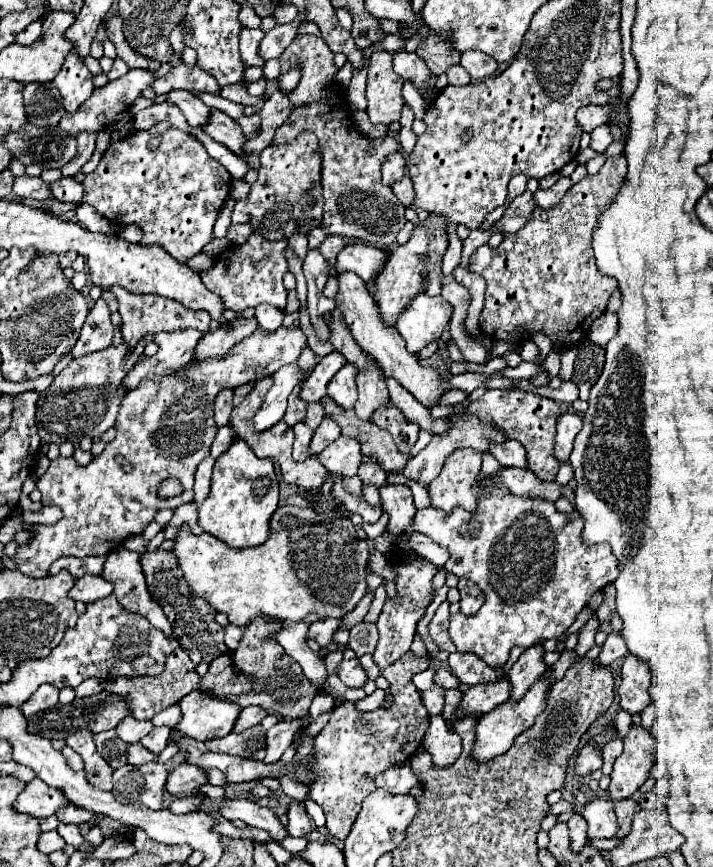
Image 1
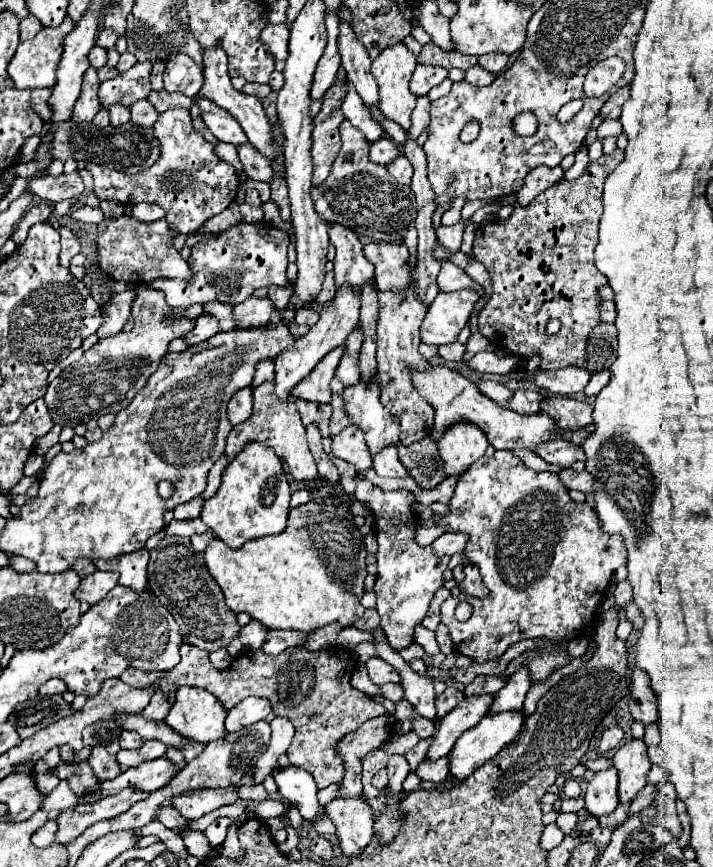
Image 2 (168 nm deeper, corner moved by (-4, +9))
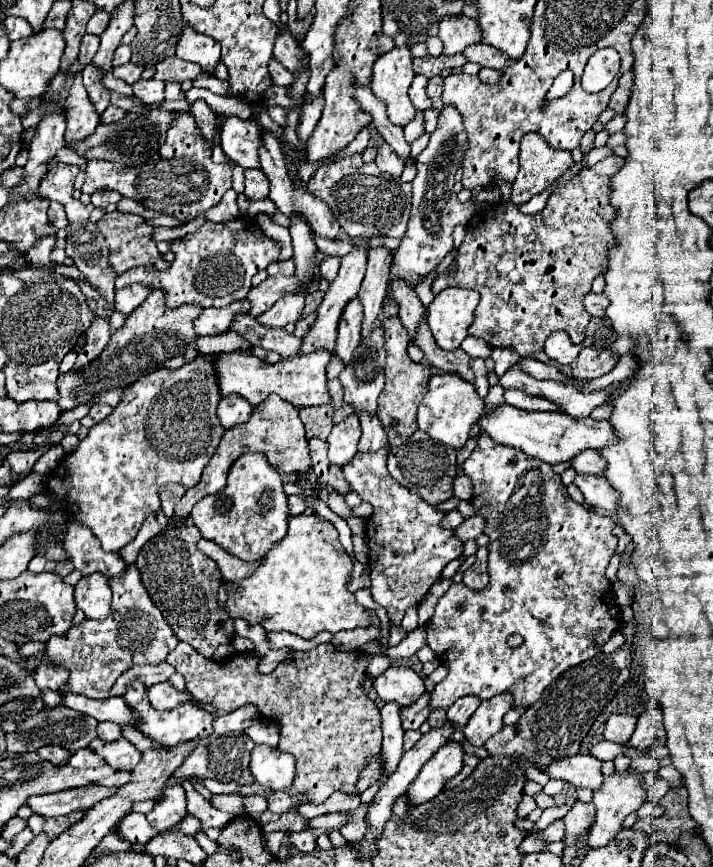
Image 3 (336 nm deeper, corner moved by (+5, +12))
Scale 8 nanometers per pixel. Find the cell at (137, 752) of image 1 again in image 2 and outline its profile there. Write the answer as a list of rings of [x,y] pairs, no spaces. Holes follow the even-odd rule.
[[[125,730],[125,732],[119,736],[119,744],[121,744],[121,748],[135,750],[135,748],[143,746],[143,738],[139,738],[139,734],[135,734],[135,730]]]

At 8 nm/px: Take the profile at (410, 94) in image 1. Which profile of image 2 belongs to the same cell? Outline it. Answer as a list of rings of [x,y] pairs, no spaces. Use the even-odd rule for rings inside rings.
[[[427,96],[417,98],[417,106],[415,106],[413,114],[411,114],[413,126],[409,128],[409,134],[411,134],[413,138],[417,138],[417,136],[421,134],[421,130],[429,126],[429,104],[431,104],[431,100],[429,100]]]

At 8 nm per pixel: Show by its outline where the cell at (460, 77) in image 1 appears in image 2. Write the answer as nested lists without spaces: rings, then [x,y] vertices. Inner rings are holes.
[[[473,66],[471,70],[465,72],[465,82],[471,82],[475,86],[489,86],[493,82],[493,78],[495,78],[495,74],[491,74],[479,66]]]

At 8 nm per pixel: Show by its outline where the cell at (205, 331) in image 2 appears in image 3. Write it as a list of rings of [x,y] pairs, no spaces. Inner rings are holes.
[[[234,301],[220,309],[204,309],[202,315],[194,321],[194,329],[198,335],[218,335],[230,329],[230,323],[234,323],[234,315],[246,315],[250,311],[250,303]]]

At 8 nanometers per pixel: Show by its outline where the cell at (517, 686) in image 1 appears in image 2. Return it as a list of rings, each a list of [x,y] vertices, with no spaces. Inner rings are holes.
[[[519,666],[519,670],[515,670],[515,674],[511,674],[511,678],[503,686],[503,690],[499,690],[499,694],[495,694],[491,712],[521,710],[529,686],[531,686],[531,680],[527,674],[527,666]]]

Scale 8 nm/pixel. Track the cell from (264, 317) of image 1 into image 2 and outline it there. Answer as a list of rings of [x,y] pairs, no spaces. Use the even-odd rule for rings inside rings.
[[[271,286],[269,288],[269,298],[271,298],[271,302],[275,304],[277,310],[285,310],[287,308],[287,302],[289,302],[291,294],[293,294],[291,288],[279,288],[279,286]]]

